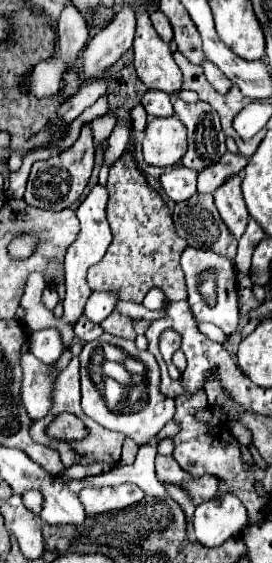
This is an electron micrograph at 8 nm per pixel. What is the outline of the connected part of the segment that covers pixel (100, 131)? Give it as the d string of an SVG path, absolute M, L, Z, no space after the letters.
M103 115L103 117L99 117L99 119L93 119L91 123L87 123L89 127L91 127L91 131L93 131L93 141L95 143L101 143L101 141L105 141L109 135L111 135L111 131L113 131L113 127L115 127L115 117L113 115Z

